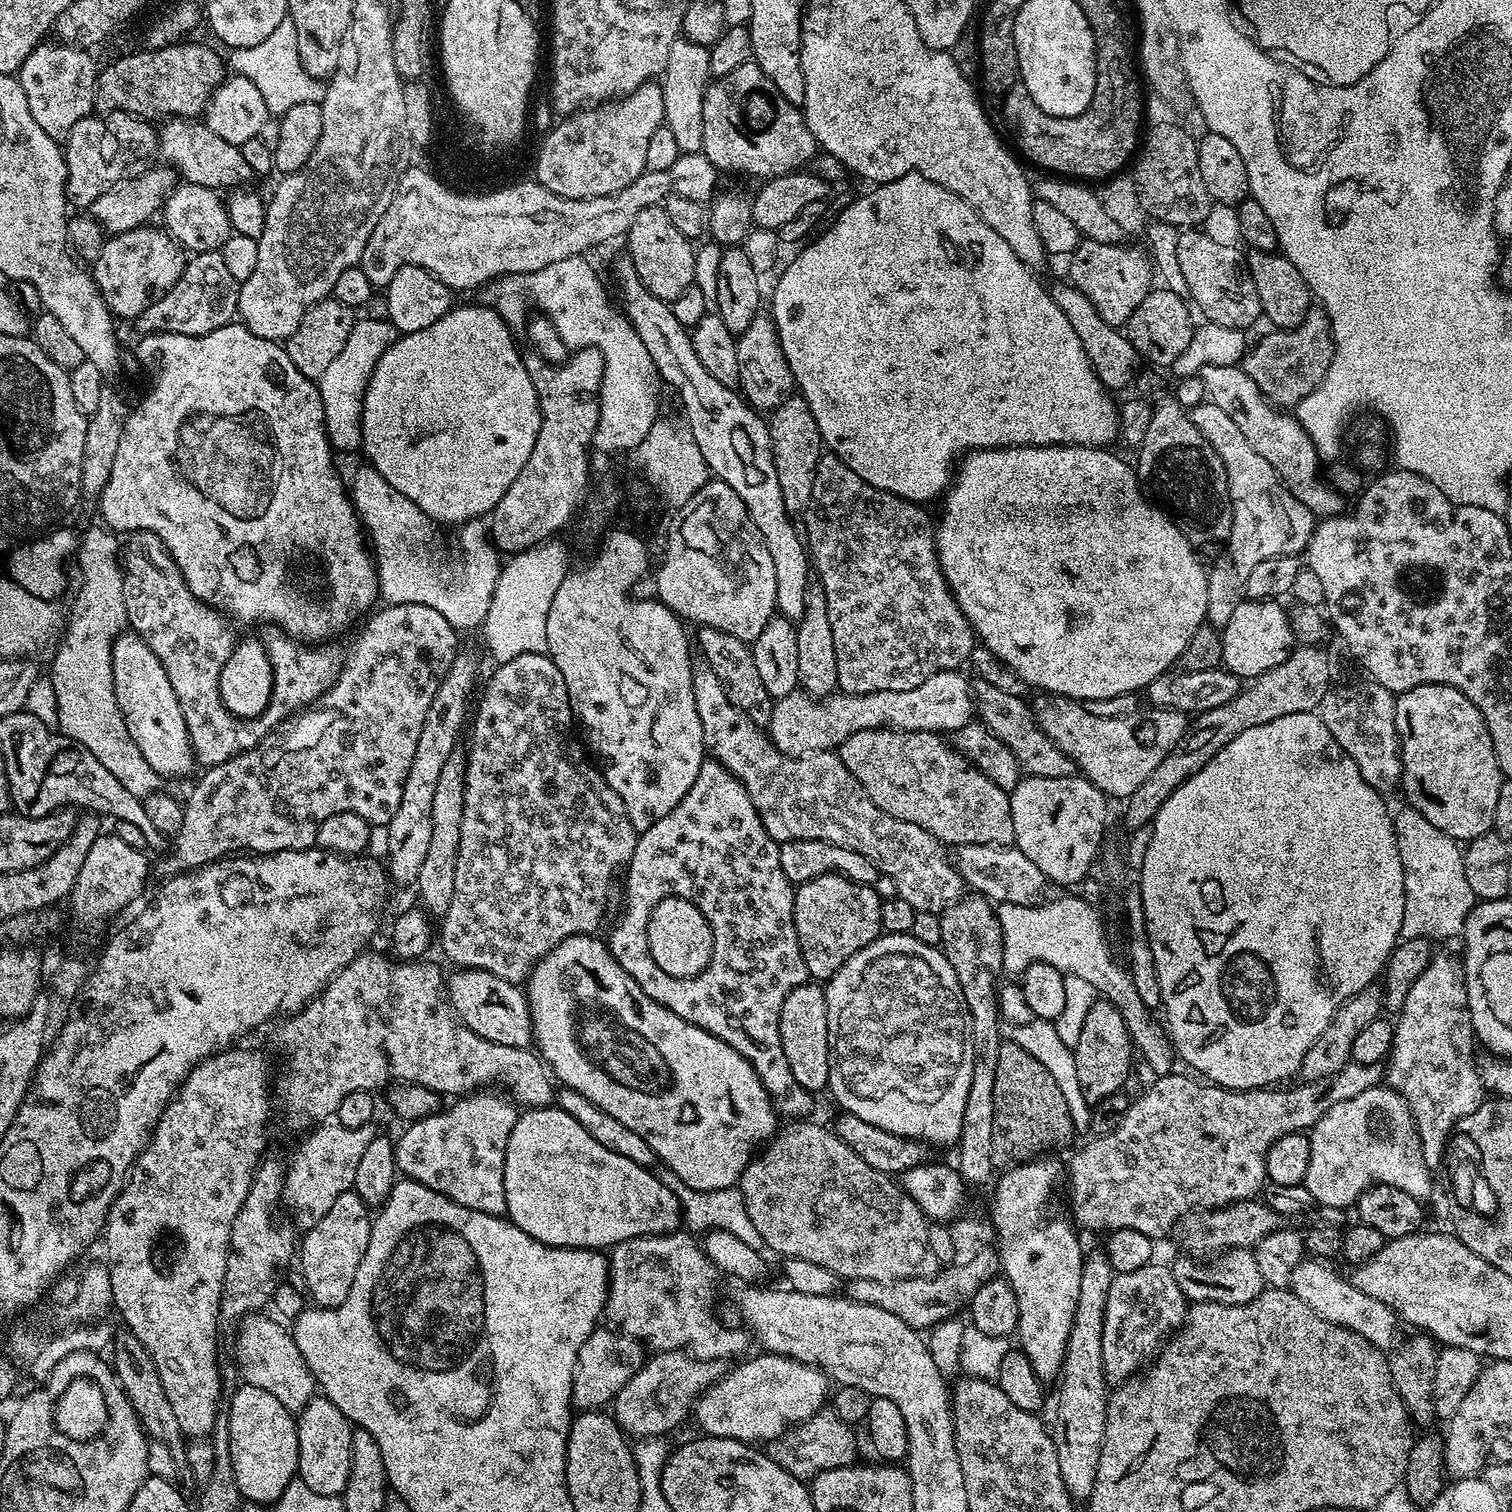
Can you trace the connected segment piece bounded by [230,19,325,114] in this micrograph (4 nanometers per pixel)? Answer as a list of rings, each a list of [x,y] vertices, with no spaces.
[[[283,20],[274,29],[274,34],[266,38],[266,42],[258,42],[253,48],[238,48],[231,53],[230,68],[233,73],[250,78],[254,86],[258,86],[262,98],[266,102],[269,113],[283,114],[290,106],[298,106],[298,102],[320,102],[324,98],[325,85],[310,74],[302,66],[296,51],[298,50],[298,34],[292,20]]]

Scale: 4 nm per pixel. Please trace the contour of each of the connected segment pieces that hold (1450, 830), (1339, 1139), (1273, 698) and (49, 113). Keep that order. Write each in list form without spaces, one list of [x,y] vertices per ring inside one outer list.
[[[1445,684],[1414,686],[1414,690],[1406,690],[1396,696],[1394,726],[1400,739],[1402,789],[1410,807],[1457,842],[1467,842],[1493,831],[1502,773],[1488,723],[1474,702],[1470,702],[1466,694]]]
[[[1368,1088],[1350,1102],[1338,1102],[1310,1129],[1308,1140],[1309,1166],[1303,1185],[1317,1205],[1351,1209],[1371,1184],[1398,1186],[1421,1202],[1432,1192],[1433,1173],[1420,1155],[1416,1120],[1392,1088]]]
[[[1320,646],[1293,647],[1284,662],[1274,666],[1274,670],[1266,670],[1266,674],[1255,677],[1249,683],[1252,685],[1249,688],[1247,685],[1226,706],[1199,713],[1194,720],[1195,726],[1189,727],[1174,750],[1170,750],[1170,754],[1162,758],[1162,762],[1158,762],[1158,770],[1154,770],[1154,774],[1150,774],[1150,778],[1142,782],[1142,787],[1148,788],[1148,792],[1134,790],[1127,801],[1128,809],[1122,812],[1122,820],[1155,820],[1158,810],[1166,802],[1164,792],[1156,792],[1156,788],[1178,790],[1178,786],[1198,774],[1198,770],[1202,770],[1202,766],[1206,766],[1206,762],[1210,762],[1210,758],[1214,758],[1214,754],[1218,754],[1222,746],[1234,742],[1234,738],[1238,738],[1242,730],[1274,722],[1274,718],[1286,718],[1286,714],[1315,713],[1333,683],[1332,668],[1328,665],[1328,656],[1324,650]]]
[[[41,42],[22,62],[18,79],[26,94],[26,106],[34,114],[34,122],[58,142],[68,139],[70,130],[83,116],[93,115],[96,106],[98,64],[92,61],[91,51],[63,42]]]

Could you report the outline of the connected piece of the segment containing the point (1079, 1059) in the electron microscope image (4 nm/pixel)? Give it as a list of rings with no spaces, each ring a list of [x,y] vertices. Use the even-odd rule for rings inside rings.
[[[1097,1002],[1086,1014],[1086,1022],[1082,1022],[1082,1034],[1078,1038],[1072,1052],[1076,1067],[1076,1084],[1082,1086],[1082,1094],[1088,1099],[1089,1105],[1096,1106],[1099,1100],[1112,1096],[1124,1084],[1128,1071],[1132,1068],[1132,1047],[1134,1041],[1128,1033],[1128,1021],[1121,1009],[1115,1008],[1111,1002]]]

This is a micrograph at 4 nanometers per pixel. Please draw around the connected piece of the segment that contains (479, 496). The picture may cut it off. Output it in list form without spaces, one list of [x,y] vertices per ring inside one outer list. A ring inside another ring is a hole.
[[[453,307],[452,311],[438,318],[438,322],[426,326],[426,330],[401,335],[382,354],[368,388],[364,391],[364,412],[360,415],[360,429],[364,432],[362,452],[368,455],[367,463],[375,466],[382,478],[386,478],[386,482],[394,486],[394,490],[398,490],[398,494],[410,498],[410,502],[418,505],[428,515],[429,521],[437,525],[440,523],[463,526],[470,520],[487,517],[492,509],[498,506],[502,494],[510,490],[510,482],[518,478],[522,466],[526,466],[526,458],[530,458],[530,450],[534,450],[534,442],[540,429],[540,400],[536,396],[532,374],[524,365],[524,356],[512,341],[513,329],[500,317],[495,307],[479,307]]]

